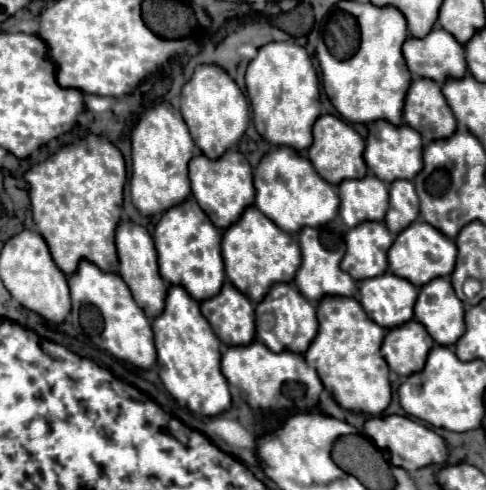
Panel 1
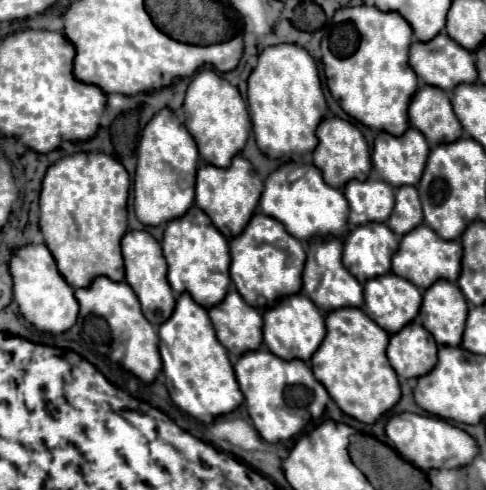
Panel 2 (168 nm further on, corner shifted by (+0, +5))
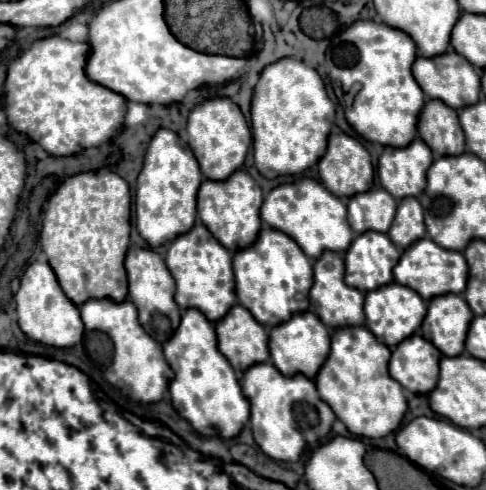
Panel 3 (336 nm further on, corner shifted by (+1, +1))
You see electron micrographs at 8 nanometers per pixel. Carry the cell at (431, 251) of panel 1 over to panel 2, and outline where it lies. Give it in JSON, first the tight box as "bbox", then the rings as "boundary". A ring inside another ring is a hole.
{"bbox":[392,224,462,288],"boundary":[[[420,224],[412,232],[402,236],[400,248],[392,256],[392,272],[404,276],[406,280],[412,280],[412,284],[416,284],[418,288],[428,288],[436,280],[456,282],[460,274],[460,258],[462,258],[462,248],[458,240],[444,240],[436,236],[432,228]]]}

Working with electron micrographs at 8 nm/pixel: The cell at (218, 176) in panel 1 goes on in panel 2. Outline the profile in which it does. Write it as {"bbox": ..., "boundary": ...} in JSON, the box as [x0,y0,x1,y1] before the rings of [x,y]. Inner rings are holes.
{"bbox":[196,154,262,238],"boundary":[[[236,154],[236,160],[232,160],[232,166],[228,168],[212,168],[212,164],[202,164],[198,168],[196,206],[210,216],[210,220],[226,238],[234,238],[244,230],[244,226],[258,208],[260,194],[262,194],[262,180],[242,154]]]}

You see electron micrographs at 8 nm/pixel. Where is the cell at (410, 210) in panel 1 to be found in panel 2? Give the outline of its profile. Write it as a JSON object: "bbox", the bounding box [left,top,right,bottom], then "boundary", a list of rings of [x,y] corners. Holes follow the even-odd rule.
{"bbox":[388,186,422,236],"boundary":[[[414,186],[396,188],[396,204],[392,210],[392,216],[388,218],[388,228],[396,232],[398,236],[404,236],[404,232],[410,232],[418,224],[422,224],[422,204],[418,190]]]}

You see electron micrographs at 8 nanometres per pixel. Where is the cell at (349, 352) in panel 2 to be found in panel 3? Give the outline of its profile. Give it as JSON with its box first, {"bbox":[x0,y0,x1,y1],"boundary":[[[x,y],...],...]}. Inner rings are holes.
{"bbox":[315,326,407,438],"boundary":[[[347,326],[337,328],[331,338],[331,352],[323,368],[319,370],[315,378],[315,386],[319,390],[319,396],[323,402],[331,404],[331,410],[335,416],[347,426],[347,430],[355,436],[363,438],[383,438],[391,432],[395,432],[407,412],[407,400],[403,396],[403,388],[397,380],[389,376],[387,364],[391,358],[391,350],[375,340],[375,336],[365,326]]]}

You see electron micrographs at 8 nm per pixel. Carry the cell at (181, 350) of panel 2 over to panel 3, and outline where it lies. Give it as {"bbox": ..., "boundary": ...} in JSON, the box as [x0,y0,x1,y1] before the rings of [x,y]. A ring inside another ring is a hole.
{"bbox":[163,310,249,440],"boundary":[[[185,310],[179,328],[171,340],[165,342],[163,354],[175,372],[173,382],[169,383],[169,394],[179,416],[201,436],[219,436],[223,440],[235,438],[247,422],[249,400],[243,396],[231,364],[217,348],[215,326],[199,310]]]}

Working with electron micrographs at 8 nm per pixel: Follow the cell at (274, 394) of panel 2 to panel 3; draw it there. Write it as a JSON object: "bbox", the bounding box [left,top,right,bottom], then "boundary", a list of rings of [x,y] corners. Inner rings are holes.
{"bbox":[241,364,335,462],"boundary":[[[255,364],[245,372],[241,388],[251,404],[251,430],[255,442],[273,460],[297,462],[307,448],[317,448],[321,444],[321,434],[331,432],[335,414],[319,398],[315,382],[301,374],[285,378],[271,364]]]}

